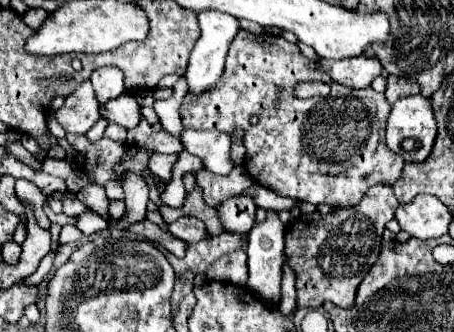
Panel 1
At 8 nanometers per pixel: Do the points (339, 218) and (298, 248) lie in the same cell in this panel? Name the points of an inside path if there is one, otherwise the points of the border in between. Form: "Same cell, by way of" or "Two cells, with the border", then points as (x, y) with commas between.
Same cell, by way of (302, 242)

